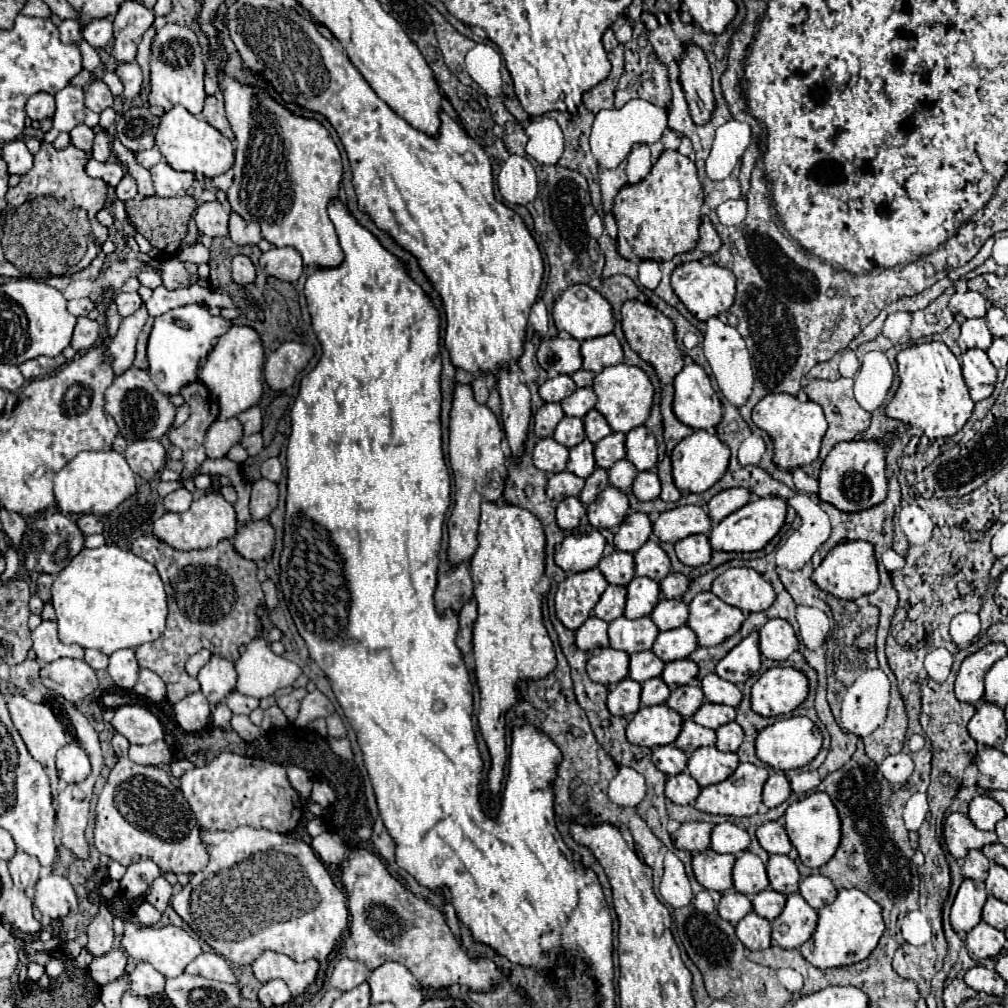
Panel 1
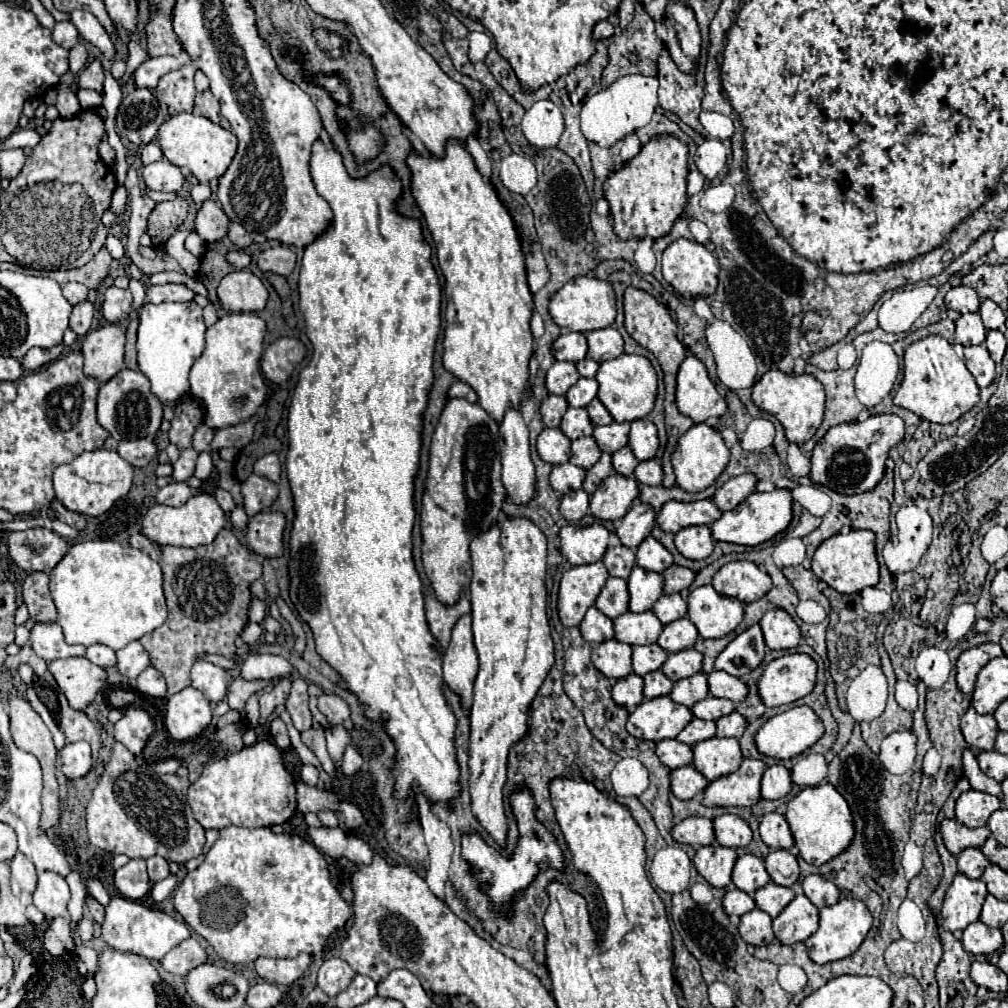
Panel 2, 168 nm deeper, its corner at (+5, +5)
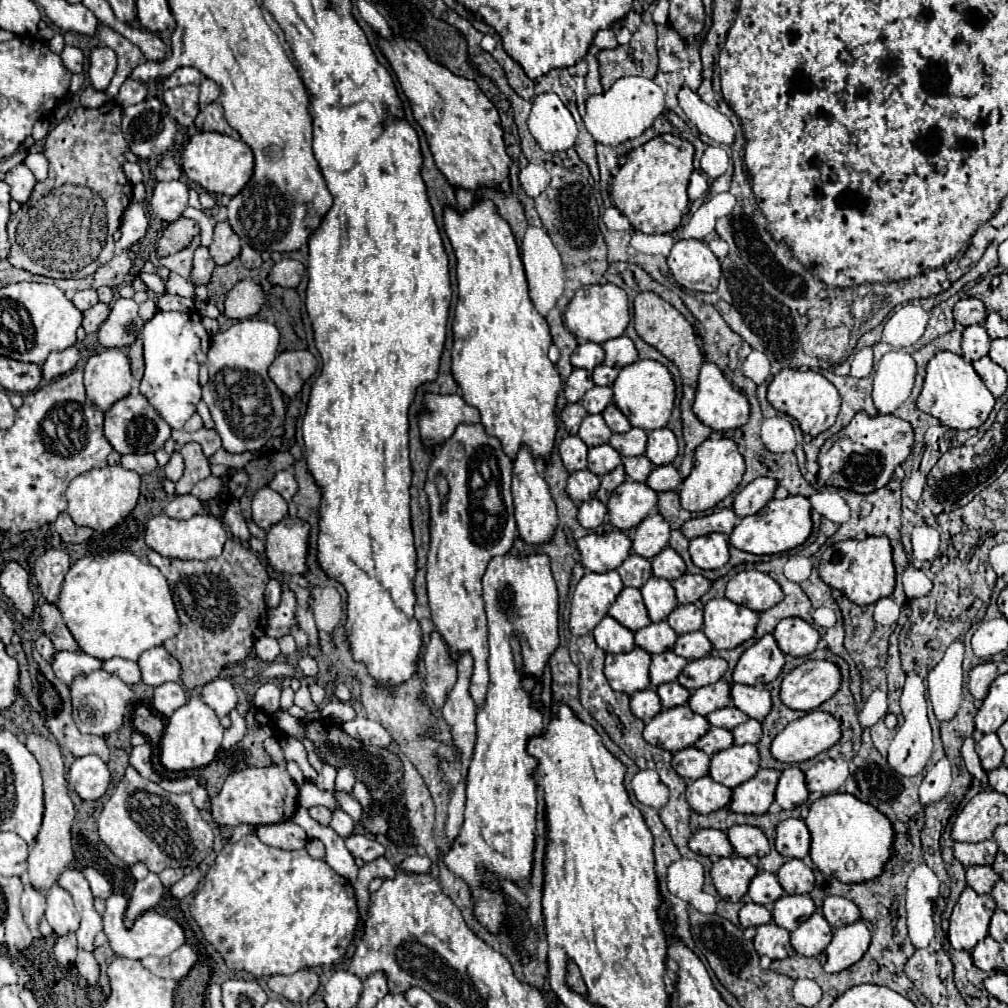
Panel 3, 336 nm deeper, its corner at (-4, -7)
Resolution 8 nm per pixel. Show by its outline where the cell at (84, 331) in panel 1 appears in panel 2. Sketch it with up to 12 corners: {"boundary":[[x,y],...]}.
{"boundary":[[89,300],[73,306],[71,328],[85,336],[93,322]]}

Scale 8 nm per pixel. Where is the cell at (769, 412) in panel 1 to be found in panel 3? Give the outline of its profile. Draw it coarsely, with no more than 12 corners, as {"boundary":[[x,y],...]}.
{"boundary":[[780,370],[768,402],[812,438],[840,412],[822,374]]}

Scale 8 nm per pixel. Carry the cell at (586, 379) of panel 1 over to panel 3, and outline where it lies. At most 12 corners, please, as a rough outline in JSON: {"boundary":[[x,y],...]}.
{"boundary":[[600,364],[592,378],[598,386],[612,386],[618,368]]}

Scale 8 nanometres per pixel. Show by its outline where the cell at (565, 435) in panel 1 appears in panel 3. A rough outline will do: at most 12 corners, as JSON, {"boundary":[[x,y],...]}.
{"boundary":[[602,414],[586,416],[580,440],[592,448],[608,444],[612,432]]}

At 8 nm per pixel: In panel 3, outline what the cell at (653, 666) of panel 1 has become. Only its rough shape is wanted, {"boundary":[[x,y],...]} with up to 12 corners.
{"boundary":[[674,652],[654,654],[650,684],[674,682],[688,660]]}

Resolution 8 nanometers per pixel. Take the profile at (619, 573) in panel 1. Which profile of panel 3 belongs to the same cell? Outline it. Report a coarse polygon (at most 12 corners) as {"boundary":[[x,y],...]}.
{"boundary":[[630,554],[618,574],[624,586],[640,588],[650,576],[650,560]]}

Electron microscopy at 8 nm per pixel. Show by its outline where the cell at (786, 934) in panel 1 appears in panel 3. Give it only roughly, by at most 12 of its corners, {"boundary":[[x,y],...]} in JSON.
{"boundary":[[814,912],[792,934],[802,956],[818,956],[832,940],[832,928]]}

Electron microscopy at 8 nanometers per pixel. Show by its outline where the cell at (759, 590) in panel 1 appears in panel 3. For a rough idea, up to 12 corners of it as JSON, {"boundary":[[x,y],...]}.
{"boundary":[[758,570],[738,572],[726,598],[754,612],[776,606],[784,592]]}

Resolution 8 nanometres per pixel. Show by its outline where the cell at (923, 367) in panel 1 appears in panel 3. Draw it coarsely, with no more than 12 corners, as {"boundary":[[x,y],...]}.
{"boundary":[[938,352],[916,406],[954,430],[978,428],[994,396],[972,364]]}

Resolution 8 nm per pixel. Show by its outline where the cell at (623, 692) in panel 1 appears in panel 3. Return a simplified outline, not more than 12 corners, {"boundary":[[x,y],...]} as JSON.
{"boundary":[[654,688],[632,694],[630,710],[650,722],[662,710]]}

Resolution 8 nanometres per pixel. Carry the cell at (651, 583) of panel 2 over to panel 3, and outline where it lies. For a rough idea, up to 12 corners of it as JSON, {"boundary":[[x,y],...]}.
{"boundary":[[654,576],[642,586],[652,622],[678,606],[672,584]]}

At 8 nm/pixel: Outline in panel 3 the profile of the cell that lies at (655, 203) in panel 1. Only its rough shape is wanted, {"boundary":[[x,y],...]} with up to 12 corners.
{"boundary":[[672,134],[634,148],[614,206],[644,234],[674,232],[690,204],[694,146]]}

